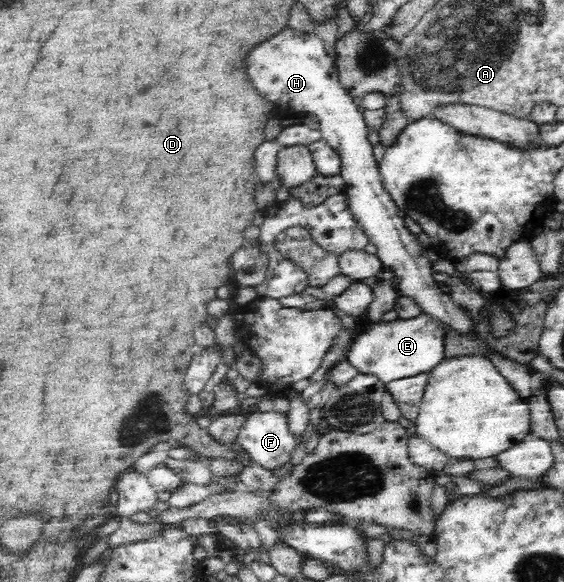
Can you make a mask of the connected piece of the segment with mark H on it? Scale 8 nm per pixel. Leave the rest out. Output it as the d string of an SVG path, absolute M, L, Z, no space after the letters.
M286 27L280 34L276 34L276 38L270 38L268 42L264 42L262 46L256 46L250 54L250 58L246 60L246 68L248 68L248 76L252 78L254 86L258 88L258 92L267 98L273 104L280 104L280 110L286 110L287 114L293 112L314 113L319 118L318 128L321 130L321 138L324 139L337 153L340 155L340 176L344 178L345 186L342 190L344 194L348 211L360 224L361 229L369 242L377 248L377 258L380 258L384 270L392 271L396 276L396 287L400 295L412 297L414 302L418 303L422 313L429 314L438 320L441 320L450 329L466 335L467 332L473 332L476 325L472 323L472 317L468 315L466 310L460 308L460 305L454 303L452 297L445 293L436 281L433 271L433 262L427 257L427 252L434 250L432 245L424 246L420 244L418 236L408 232L408 228L404 226L404 216L400 208L396 207L396 203L392 201L392 197L388 194L384 185L381 172L374 159L372 144L368 141L370 132L368 125L365 123L362 112L358 111L358 107L339 80L336 73L335 61L326 53L326 48L320 38L314 34L299 31L291 27Z

